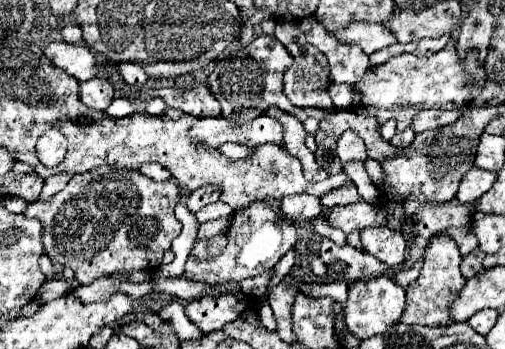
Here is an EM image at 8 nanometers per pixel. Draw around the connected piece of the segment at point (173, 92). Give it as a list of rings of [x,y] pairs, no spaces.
[[[193,78],[193,86],[169,86],[169,88],[149,88],[141,90],[137,98],[147,100],[153,96],[161,96],[169,108],[187,112],[191,116],[221,116],[221,106],[213,98],[207,82],[201,82],[199,78]]]

